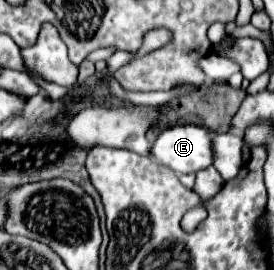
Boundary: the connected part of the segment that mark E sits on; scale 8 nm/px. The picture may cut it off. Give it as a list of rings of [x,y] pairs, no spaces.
[[[174,125],[164,129],[150,149],[150,157],[176,171],[196,173],[212,165],[212,133],[196,125]]]

